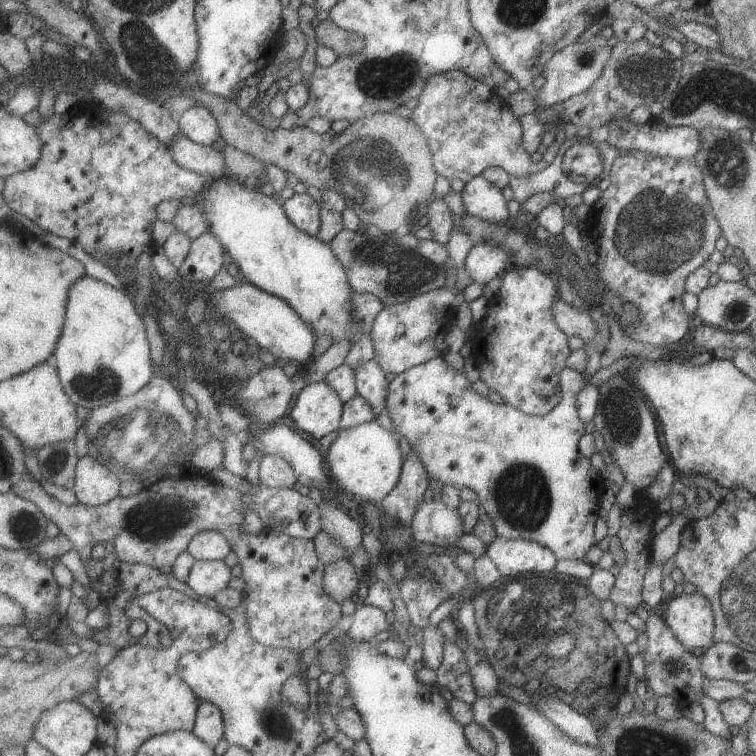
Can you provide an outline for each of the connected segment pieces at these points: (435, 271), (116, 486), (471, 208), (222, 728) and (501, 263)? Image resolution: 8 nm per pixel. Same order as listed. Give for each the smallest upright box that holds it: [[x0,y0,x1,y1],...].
[[331,228,450,306],[73,455,121,507],[461,174,508,222],[194,701,226,748],[465,243,508,286]]

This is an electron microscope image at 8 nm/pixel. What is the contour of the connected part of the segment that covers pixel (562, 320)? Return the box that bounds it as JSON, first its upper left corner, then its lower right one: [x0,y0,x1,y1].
[552,299,597,343]

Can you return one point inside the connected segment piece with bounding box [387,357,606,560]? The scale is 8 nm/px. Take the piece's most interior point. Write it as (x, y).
(530, 477)

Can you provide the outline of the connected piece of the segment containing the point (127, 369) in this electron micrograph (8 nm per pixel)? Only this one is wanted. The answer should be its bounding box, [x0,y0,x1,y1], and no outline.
[54,276,153,411]

